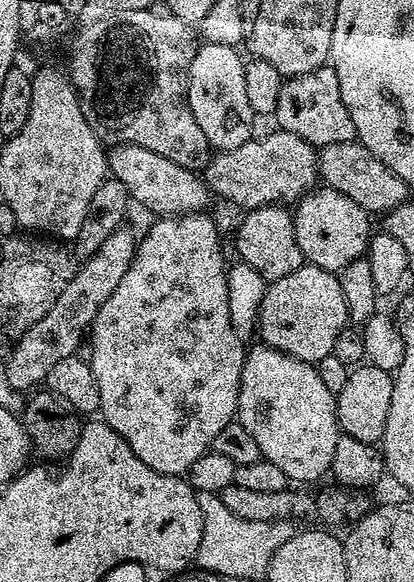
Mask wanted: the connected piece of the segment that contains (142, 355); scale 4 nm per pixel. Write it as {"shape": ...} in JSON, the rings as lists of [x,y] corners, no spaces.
{"shape":[[[206,211],[191,212],[188,216],[164,216],[154,221],[155,225],[138,241],[135,257],[125,270],[125,278],[121,278],[117,290],[105,298],[105,306],[97,310],[97,318],[91,324],[89,363],[93,370],[93,378],[97,378],[97,394],[99,395],[99,412],[103,423],[109,425],[125,442],[129,442],[129,450],[145,462],[153,470],[166,476],[183,476],[201,458],[201,454],[211,451],[213,438],[225,426],[236,419],[239,411],[239,383],[245,355],[245,340],[238,336],[229,316],[229,294],[227,293],[228,261],[223,261],[223,244],[219,241],[219,228],[207,217]]]}

